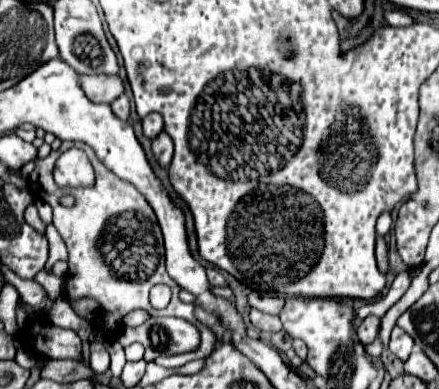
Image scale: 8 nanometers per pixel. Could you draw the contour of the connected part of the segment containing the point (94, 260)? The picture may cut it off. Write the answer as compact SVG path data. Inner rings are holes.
M62 142L62 146L58 150L52 150L46 158L36 158L34 164L36 164L36 168L30 174L30 190L36 198L40 198L52 206L54 226L60 232L60 236L64 238L64 242L68 246L68 254L70 254L68 272L66 272L66 296L70 300L76 300L82 296L96 298L102 306L102 320L104 320L102 330L106 334L112 330L112 338L116 338L122 332L122 328L124 328L122 318L130 310L136 310L136 308L148 310L150 316L182 318L198 328L200 346L188 354L160 356L155 362L164 368L180 368L186 362L206 358L212 352L216 338L210 328L202 326L194 318L194 304L180 302L180 298L178 298L180 286L168 276L166 266L164 266L164 242L162 242L160 226L156 222L156 216L154 216L150 204L138 194L138 190L134 190L134 186L130 186L130 182L112 174L96 158L94 150L84 142ZM72 146L80 146L88 154L88 158L96 170L96 184L88 186L88 188L74 188L76 204L72 208L64 208L64 206L60 206L58 198L62 194L72 194L72 190L60 188L54 182L52 168L54 168L56 158ZM128 212L136 212L136 214L128 214ZM148 272L154 272L154 274L148 278ZM154 284L172 286L172 300L164 310L156 310L150 306L148 292Z

